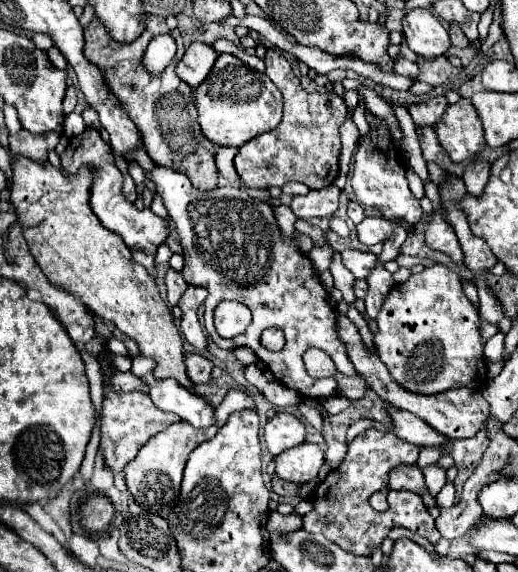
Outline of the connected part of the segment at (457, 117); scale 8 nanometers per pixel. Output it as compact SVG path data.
M471 99L449 105L447 113L435 125L435 133L453 161L469 161L487 147L483 123Z

